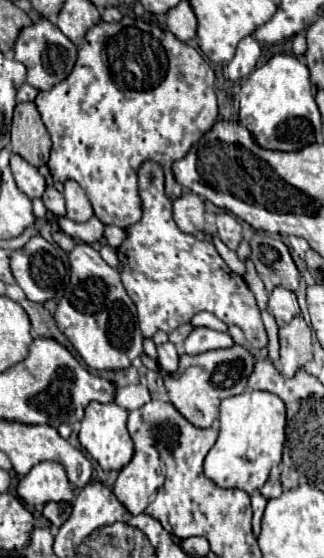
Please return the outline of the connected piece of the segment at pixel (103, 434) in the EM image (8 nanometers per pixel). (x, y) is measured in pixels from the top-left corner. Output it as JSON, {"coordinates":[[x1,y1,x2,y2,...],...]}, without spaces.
{"coordinates":[[89,403,79,429,79,441,103,471,121,471,133,457,133,443,127,433,127,411,117,403]]}

